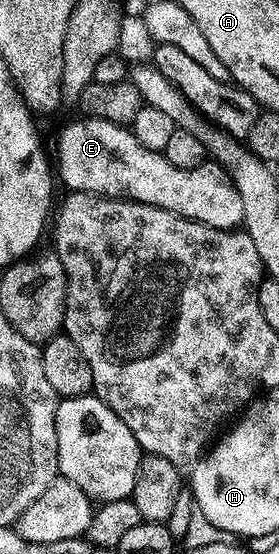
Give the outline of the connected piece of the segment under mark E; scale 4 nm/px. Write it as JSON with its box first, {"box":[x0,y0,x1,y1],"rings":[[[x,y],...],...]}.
{"box":[55,119,244,230],"rings":[[[80,119],[74,124],[67,125],[57,136],[55,172],[60,183],[62,180],[69,192],[88,192],[91,196],[107,196],[150,204],[156,208],[171,210],[183,218],[191,218],[212,228],[233,230],[244,221],[243,198],[239,196],[239,190],[233,184],[232,175],[222,165],[206,162],[191,170],[179,170],[179,166],[171,166],[171,162],[167,162],[162,153],[141,146],[128,127],[112,124],[106,120]]]}

